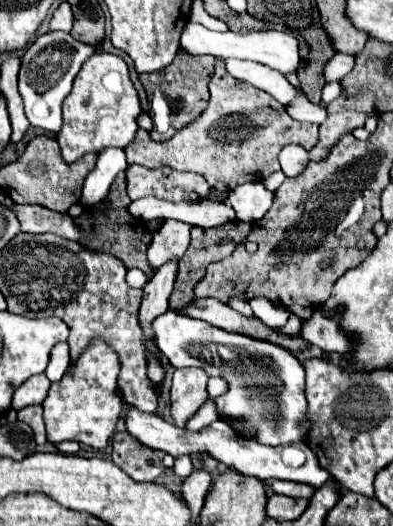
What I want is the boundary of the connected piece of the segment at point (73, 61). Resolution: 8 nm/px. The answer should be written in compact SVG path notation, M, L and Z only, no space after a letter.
M50 31L40 35L32 47L22 57L18 87L24 99L26 117L32 127L40 127L58 133L62 127L62 101L72 89L72 81L82 67L82 63L96 51L96 47L84 45L80 41L70 41L70 33Z

